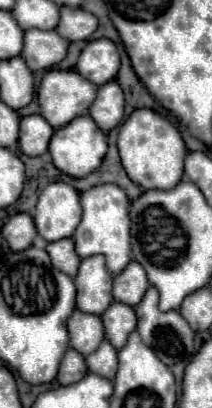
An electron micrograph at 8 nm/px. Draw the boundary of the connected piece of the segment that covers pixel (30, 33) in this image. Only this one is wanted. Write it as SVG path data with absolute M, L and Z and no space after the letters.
M26 30L22 58L32 72L52 68L68 54L68 42L56 30Z

